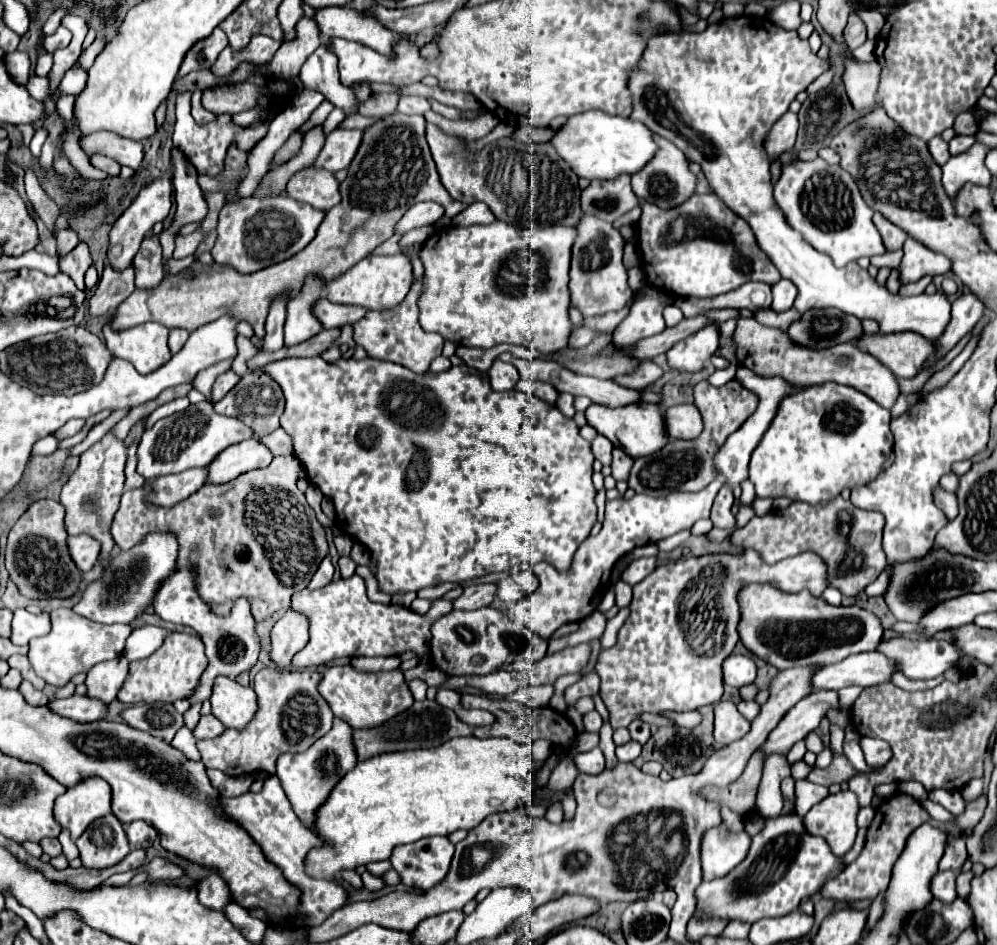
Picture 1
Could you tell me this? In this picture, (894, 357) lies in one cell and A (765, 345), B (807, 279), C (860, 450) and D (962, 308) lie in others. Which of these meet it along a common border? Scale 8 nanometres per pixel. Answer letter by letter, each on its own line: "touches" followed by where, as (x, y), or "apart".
A: touches (878, 360)
B: touches (907, 331)
C: apart
D: touches (930, 359)

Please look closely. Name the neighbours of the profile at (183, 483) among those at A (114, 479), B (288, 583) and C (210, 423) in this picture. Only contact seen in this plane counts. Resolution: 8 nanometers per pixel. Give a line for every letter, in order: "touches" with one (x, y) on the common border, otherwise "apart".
A: apart
B: touches (174, 503)
C: touches (179, 472)

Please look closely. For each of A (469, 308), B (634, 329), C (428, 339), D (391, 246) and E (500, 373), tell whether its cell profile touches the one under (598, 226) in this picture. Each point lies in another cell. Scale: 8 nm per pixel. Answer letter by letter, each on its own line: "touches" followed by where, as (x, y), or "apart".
A: touches (569, 266)
B: touches (632, 300)
C: apart
D: apart
E: apart

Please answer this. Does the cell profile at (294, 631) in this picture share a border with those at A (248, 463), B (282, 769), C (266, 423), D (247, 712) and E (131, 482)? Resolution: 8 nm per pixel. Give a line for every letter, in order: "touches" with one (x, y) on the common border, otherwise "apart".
A: apart
B: apart
C: apart
D: apart
E: apart

